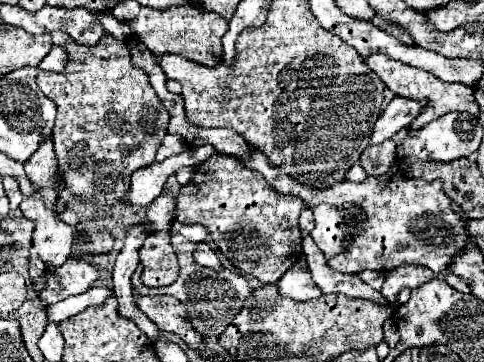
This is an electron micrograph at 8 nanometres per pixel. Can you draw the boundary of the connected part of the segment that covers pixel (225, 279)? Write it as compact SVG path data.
M178 234L172 236L172 246L174 246L174 252L176 252L178 262L180 262L180 276L172 286L158 288L158 294L170 294L170 296L178 298L182 304L186 304L188 312L190 312L190 322L194 324L194 328L202 336L206 336L206 338L220 336L226 330L226 326L234 320L234 316L240 312L244 302L252 296L248 280L236 272L230 272L230 270L222 270L218 274L210 268L196 264L194 242L186 242Z

